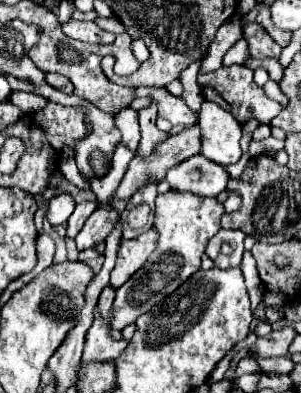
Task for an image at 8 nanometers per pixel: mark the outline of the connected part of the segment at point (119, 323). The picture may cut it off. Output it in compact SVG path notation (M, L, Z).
M172 190L156 198L154 226L160 232L160 242L148 262L116 290L116 300L110 310L112 330L124 330L128 324L134 324L138 316L150 312L158 302L170 296L194 272L200 270L200 256L204 254L208 240L220 230L222 214L222 202L216 198L202 198L196 194Z

